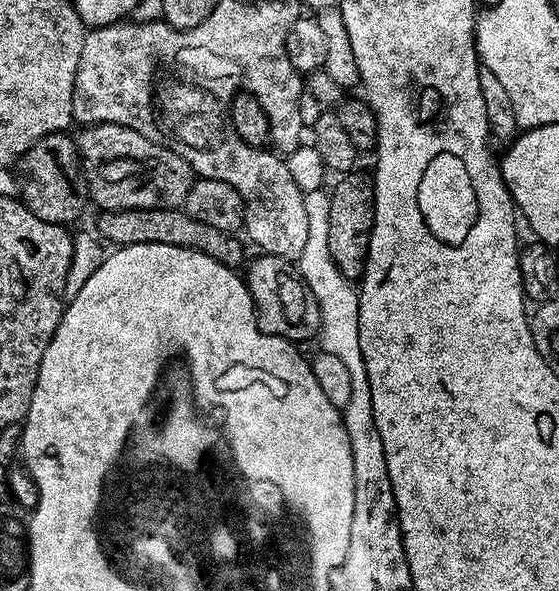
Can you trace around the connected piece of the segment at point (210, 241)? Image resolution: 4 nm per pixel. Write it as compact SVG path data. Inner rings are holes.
M186 209L178 210L112 210L98 215L99 230L104 243L112 242L112 247L132 246L133 244L173 244L177 248L189 248L205 256L213 256L230 270L238 271L244 265L243 246L238 237L210 224L201 224L187 214Z

